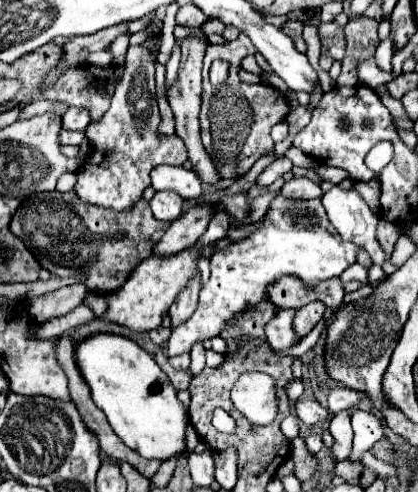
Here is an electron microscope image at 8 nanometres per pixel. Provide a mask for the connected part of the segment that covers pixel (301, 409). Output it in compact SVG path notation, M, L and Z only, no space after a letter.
M297 399L293 403L293 409L295 409L299 421L303 421L307 425L317 425L327 419L327 411L317 401L311 401L311 399Z

